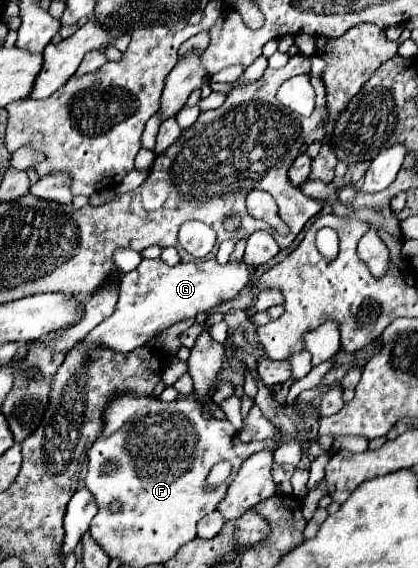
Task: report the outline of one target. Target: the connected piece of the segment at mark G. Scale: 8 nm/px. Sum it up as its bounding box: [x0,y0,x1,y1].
[85,259,257,353]

